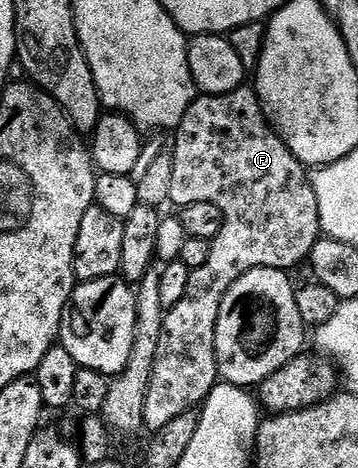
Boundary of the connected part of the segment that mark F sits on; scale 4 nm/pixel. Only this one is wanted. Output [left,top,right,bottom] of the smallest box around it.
[143,85,321,433]

